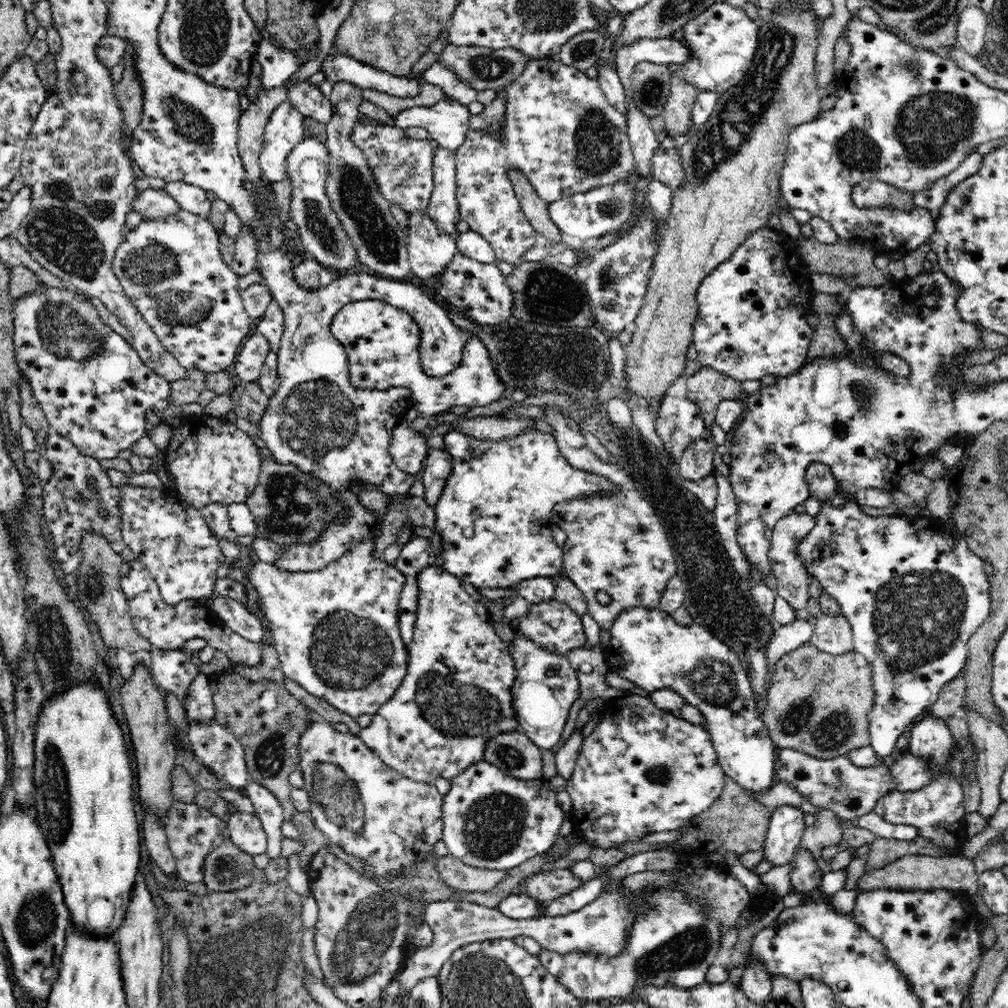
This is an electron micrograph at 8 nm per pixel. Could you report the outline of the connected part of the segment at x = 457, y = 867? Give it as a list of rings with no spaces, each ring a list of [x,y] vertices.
[[[451,854],[435,859],[435,865],[448,886],[464,892],[488,892],[506,876],[506,871],[479,869]]]

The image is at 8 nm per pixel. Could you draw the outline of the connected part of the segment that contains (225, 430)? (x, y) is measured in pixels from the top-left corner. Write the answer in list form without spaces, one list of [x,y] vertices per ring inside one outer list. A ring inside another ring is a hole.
[[[162,405],[154,408],[160,423],[172,428],[170,445],[164,451],[165,466],[173,476],[172,486],[192,506],[201,509],[210,503],[229,505],[244,503],[248,494],[256,488],[262,456],[260,449],[247,432],[234,423],[206,415],[183,416],[175,422],[165,422]]]

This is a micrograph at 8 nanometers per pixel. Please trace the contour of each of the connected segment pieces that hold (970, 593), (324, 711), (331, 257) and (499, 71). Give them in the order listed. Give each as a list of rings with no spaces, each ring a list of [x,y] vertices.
[[[812,463],[805,472],[805,479],[808,483],[810,496],[820,501],[820,508],[816,508],[816,524],[810,532],[805,534],[796,544],[797,558],[800,558],[801,566],[804,566],[811,576],[820,583],[823,592],[829,594],[840,605],[841,614],[848,619],[852,625],[853,649],[864,655],[872,667],[872,690],[873,690],[873,708],[868,714],[869,719],[869,745],[880,758],[882,762],[890,762],[898,756],[896,743],[898,737],[904,734],[907,726],[916,722],[924,716],[929,706],[936,703],[942,687],[947,682],[960,676],[965,668],[965,662],[969,652],[968,639],[975,634],[976,629],[987,619],[991,611],[991,581],[984,573],[982,565],[985,563],[977,554],[974,554],[967,542],[956,532],[948,519],[938,517],[931,518],[907,518],[904,514],[886,514],[882,516],[872,516],[863,512],[856,495],[852,496],[846,488],[840,485],[832,474],[831,468],[822,463]]]
[[[285,677],[284,688],[306,708],[314,711],[320,718],[331,722],[332,724],[343,723],[349,727],[350,733],[359,735],[360,727],[356,719],[338,711],[330,703],[324,701],[322,698],[317,696],[312,696],[309,692],[306,692],[302,686],[297,682],[290,680],[288,677]]]
[[[304,137],[293,146],[285,158],[285,176],[291,180],[290,216],[293,227],[300,233],[300,242],[304,251],[314,257],[320,265],[345,273],[364,271],[358,259],[356,248],[352,245],[346,230],[342,227],[338,215],[332,209],[330,197],[326,196],[326,178],[329,172],[329,156],[331,153],[326,144],[316,137]]]
[[[450,45],[444,47],[437,58],[437,61],[451,72],[455,72],[462,80],[474,88],[474,90],[499,90],[504,89],[516,77],[523,73],[524,65],[530,60],[530,57],[518,48],[504,47],[491,49],[479,46],[456,46]]]

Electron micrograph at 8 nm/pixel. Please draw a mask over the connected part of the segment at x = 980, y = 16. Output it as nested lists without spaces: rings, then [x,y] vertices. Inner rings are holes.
[[[968,5],[960,13],[957,31],[957,44],[973,56],[983,58],[985,34],[989,24],[989,16],[977,6]]]

